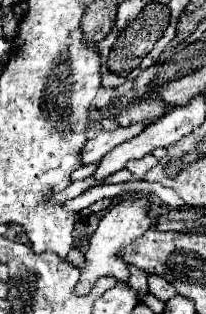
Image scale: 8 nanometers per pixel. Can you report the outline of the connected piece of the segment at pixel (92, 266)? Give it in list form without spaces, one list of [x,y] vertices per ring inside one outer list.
[[[143,198],[123,200],[121,204],[113,206],[101,218],[97,230],[89,238],[89,246],[87,246],[87,252],[85,252],[85,266],[81,268],[81,280],[79,280],[79,284],[75,286],[73,292],[75,294],[87,294],[93,288],[93,284],[97,282],[97,278],[101,278],[101,276],[113,276],[119,282],[127,282],[129,280],[129,264],[119,254],[121,254],[123,246],[137,240],[137,236],[141,236],[149,228],[151,228],[151,218],[147,216],[147,200],[143,200]]]

